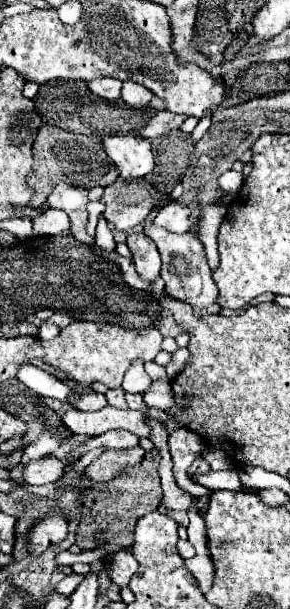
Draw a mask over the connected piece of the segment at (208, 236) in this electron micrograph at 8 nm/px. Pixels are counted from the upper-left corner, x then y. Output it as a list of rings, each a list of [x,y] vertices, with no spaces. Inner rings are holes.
[[[208,207],[202,211],[202,221],[200,221],[200,235],[202,235],[202,243],[206,247],[206,257],[208,257],[208,265],[212,271],[218,269],[220,265],[220,257],[218,257],[218,245],[216,245],[216,237],[218,237],[218,229],[220,223],[224,221],[224,207]]]

